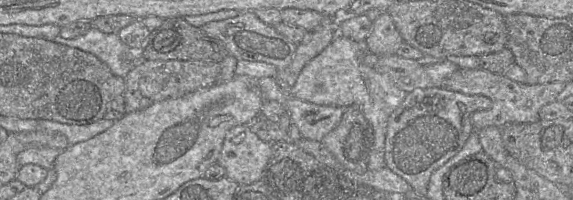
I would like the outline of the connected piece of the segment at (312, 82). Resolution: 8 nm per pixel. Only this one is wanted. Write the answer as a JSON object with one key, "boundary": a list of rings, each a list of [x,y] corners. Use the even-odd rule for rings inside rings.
{"boundary":[[[337,22],[333,40],[303,67],[291,90],[291,96],[318,105],[343,108],[357,105],[374,131],[368,170],[378,170],[386,166],[384,155],[389,116],[408,93],[398,88],[387,76],[364,64],[363,55],[367,52],[364,42],[357,42],[341,35]]]}

